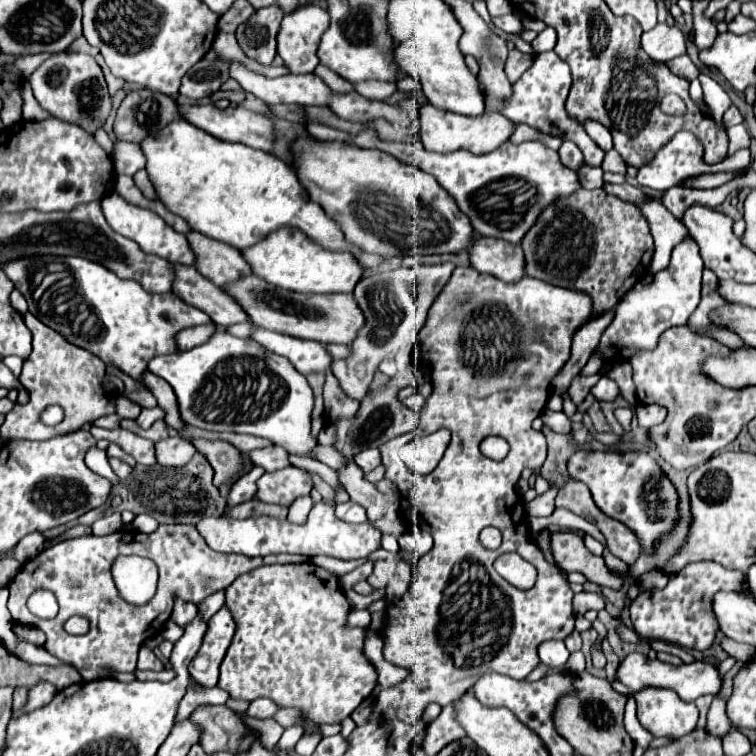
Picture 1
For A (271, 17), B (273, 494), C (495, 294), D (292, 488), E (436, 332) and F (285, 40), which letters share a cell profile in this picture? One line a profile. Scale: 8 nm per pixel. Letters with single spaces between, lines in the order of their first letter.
A
B D
C E
F

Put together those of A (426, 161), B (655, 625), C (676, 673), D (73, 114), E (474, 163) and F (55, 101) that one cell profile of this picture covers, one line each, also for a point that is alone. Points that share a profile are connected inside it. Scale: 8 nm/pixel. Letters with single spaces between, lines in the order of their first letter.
A E
B
C
D F

